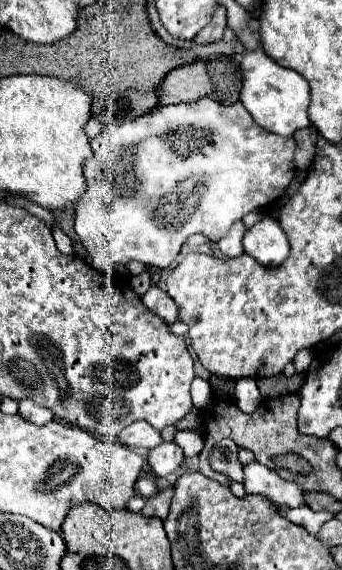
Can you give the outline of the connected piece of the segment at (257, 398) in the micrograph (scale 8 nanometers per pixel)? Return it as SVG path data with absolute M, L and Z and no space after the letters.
M239 379L235 387L235 403L243 413L253 413L261 403L261 393L253 379Z

